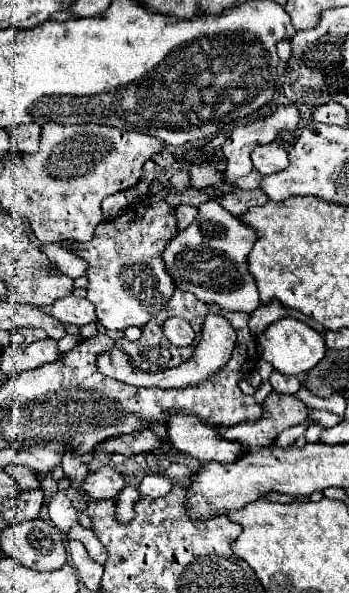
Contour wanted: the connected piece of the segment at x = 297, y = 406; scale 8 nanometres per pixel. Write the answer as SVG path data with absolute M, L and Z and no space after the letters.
M271 393L263 401L263 415L259 421L243 421L233 427L215 427L217 435L227 441L235 441L249 447L269 447L277 435L305 419L305 403L295 395Z

